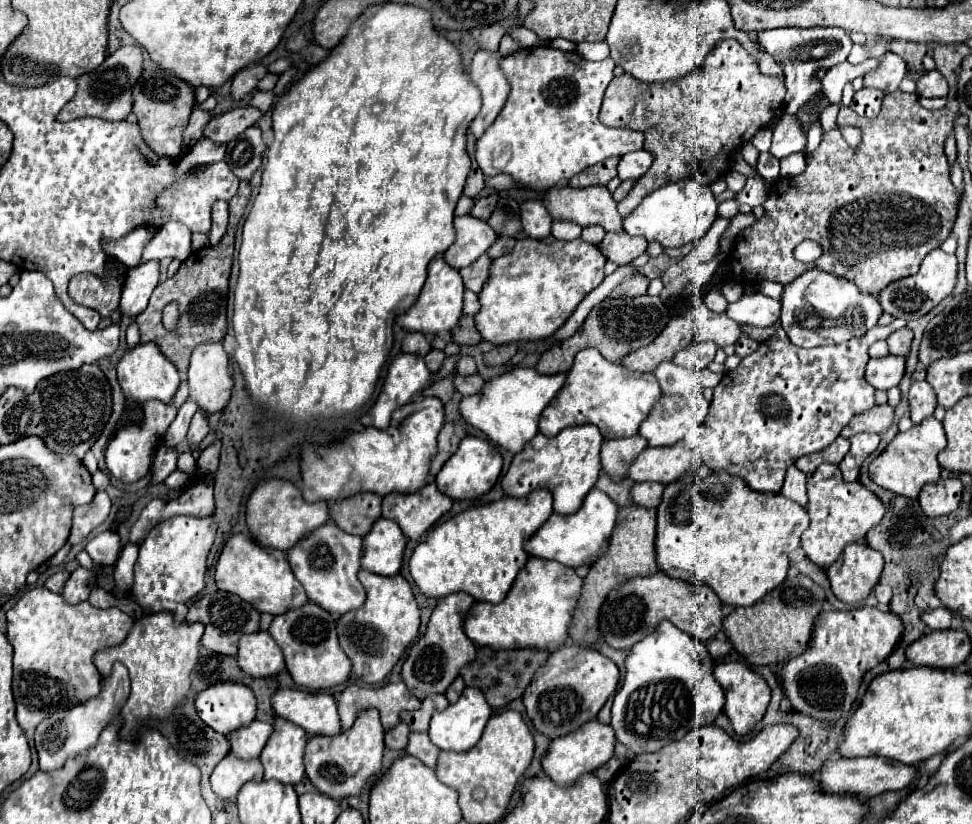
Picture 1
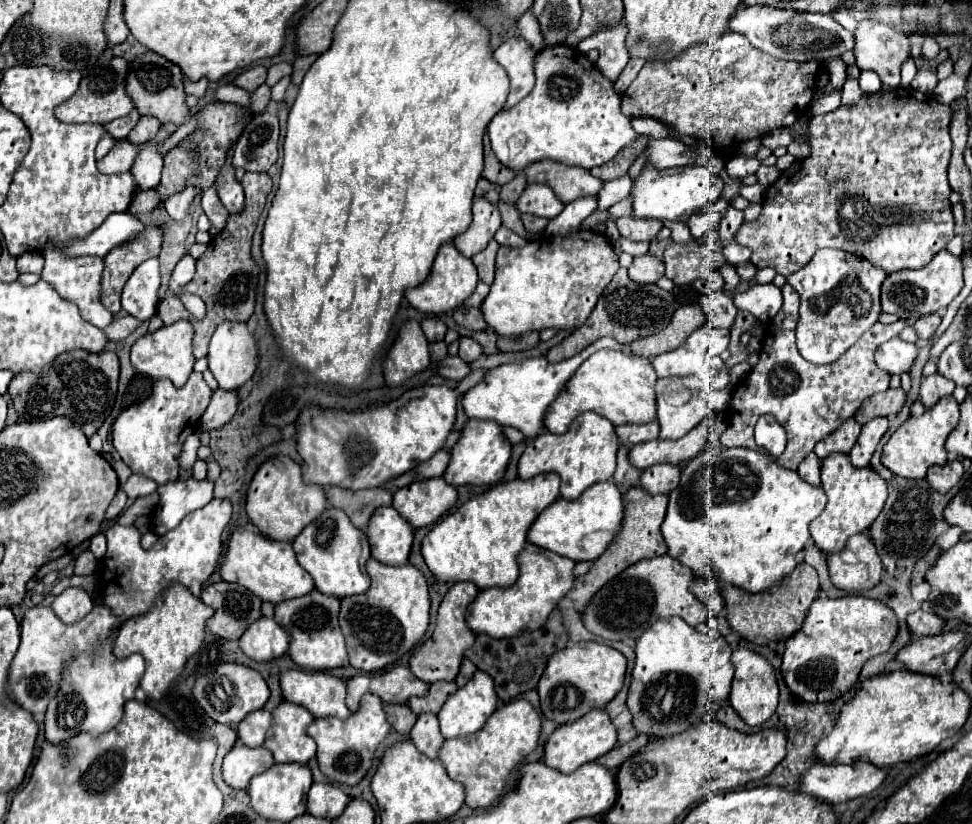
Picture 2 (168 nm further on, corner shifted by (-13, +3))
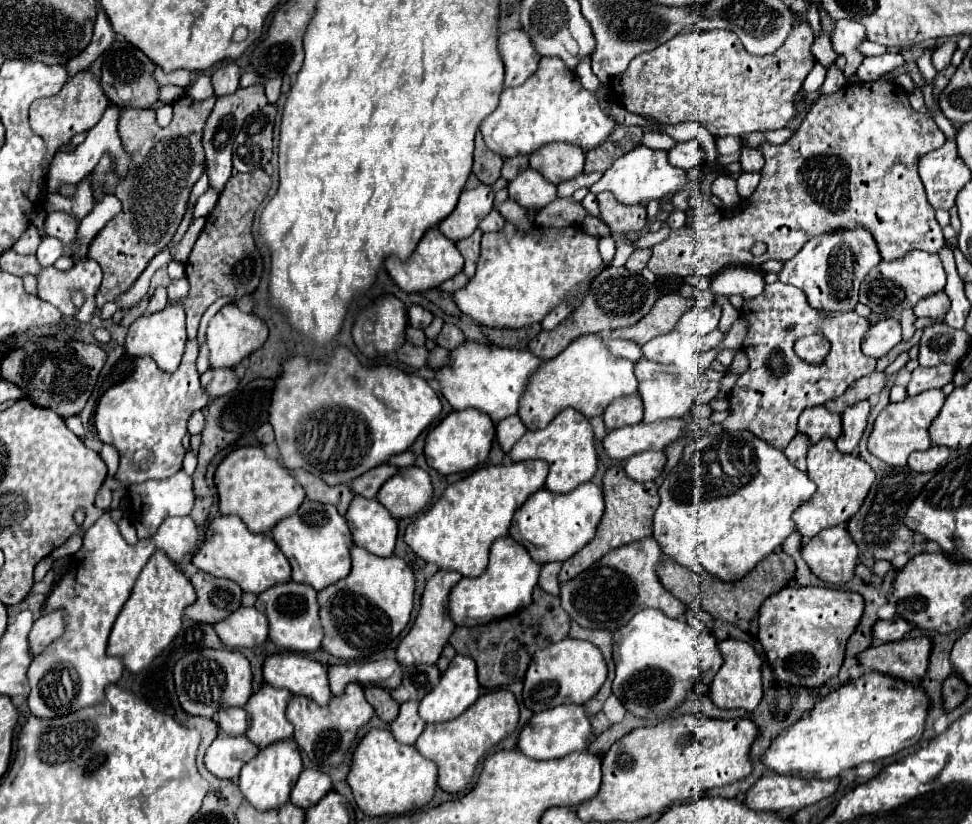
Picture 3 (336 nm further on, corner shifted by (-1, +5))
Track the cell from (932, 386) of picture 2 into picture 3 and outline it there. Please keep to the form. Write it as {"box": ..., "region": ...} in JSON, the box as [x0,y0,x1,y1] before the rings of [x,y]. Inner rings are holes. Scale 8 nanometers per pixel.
{"box":[908,365,954,397],"region":[[[938,365],[938,367],[916,367],[912,371],[912,379],[908,383],[908,395],[914,397],[932,387],[944,387],[954,377],[954,365]]]}

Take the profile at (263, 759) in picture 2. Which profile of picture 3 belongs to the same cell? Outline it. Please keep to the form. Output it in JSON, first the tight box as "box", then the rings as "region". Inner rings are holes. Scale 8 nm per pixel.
{"box":[204,735,258,779],"region":[[[222,735],[210,743],[204,755],[206,769],[220,779],[236,779],[242,765],[258,753],[258,747],[246,735]]]}

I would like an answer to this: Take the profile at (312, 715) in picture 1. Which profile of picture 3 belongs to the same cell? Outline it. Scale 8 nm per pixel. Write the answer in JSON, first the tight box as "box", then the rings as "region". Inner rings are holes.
{"box":[264,651,332,705],"region":[[[284,651],[266,657],[264,681],[274,687],[286,687],[294,695],[306,695],[318,705],[328,705],[332,697],[326,665],[300,653]]]}

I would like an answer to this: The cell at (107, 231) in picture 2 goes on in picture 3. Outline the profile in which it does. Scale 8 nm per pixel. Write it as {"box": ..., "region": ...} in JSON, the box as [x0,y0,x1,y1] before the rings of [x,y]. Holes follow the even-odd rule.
{"box":[36,237,62,267],"region":[[[44,237],[42,243],[38,245],[38,251],[36,251],[36,257],[38,261],[48,267],[48,265],[54,265],[54,261],[62,255],[62,243],[54,237]]]}

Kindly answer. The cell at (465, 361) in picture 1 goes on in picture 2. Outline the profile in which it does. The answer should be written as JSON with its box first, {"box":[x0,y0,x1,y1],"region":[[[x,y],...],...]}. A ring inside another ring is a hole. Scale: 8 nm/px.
{"box":[458,337,482,363],"region":[[[462,337],[460,339],[460,353],[458,353],[466,363],[472,363],[472,361],[476,361],[480,355],[482,355],[482,347],[474,341],[474,339],[470,339],[470,337]]]}

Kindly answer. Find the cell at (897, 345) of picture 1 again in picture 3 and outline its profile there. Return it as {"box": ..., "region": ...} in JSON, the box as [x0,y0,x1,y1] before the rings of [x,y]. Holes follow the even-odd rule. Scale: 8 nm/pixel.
{"box":[914,291,950,319],"region":[[[940,291],[938,295],[928,295],[926,299],[922,299],[922,303],[918,303],[914,307],[914,313],[916,313],[916,317],[938,317],[938,319],[942,319],[948,309],[950,309],[950,299],[944,291]]]}

